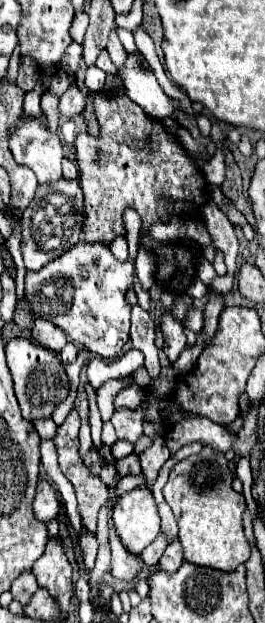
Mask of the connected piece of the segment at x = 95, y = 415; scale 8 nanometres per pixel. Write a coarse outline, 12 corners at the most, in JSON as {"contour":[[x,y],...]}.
{"contour":[[87,386],[91,408],[91,436],[99,454],[101,446],[101,416],[95,402],[95,390]]}

